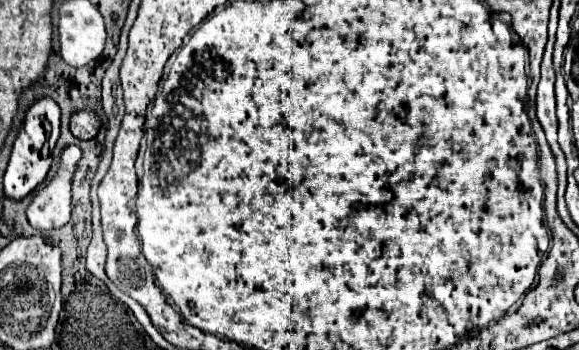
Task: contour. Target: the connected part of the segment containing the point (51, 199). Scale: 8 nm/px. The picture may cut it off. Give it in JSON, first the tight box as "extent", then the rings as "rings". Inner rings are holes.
{"extent":[26,145,82,231],"rings":[[[70,145],[60,155],[58,173],[52,177],[52,181],[38,189],[32,203],[26,209],[28,221],[38,231],[50,231],[64,227],[70,221],[70,189],[72,189],[72,177],[82,159],[82,151],[78,145]]]}

